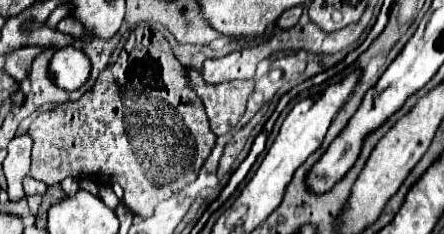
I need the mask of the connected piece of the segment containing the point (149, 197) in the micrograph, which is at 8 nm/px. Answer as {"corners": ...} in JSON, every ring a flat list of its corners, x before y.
{"corners":[[148,24,136,26,136,28,130,32,130,36,128,36,124,48,120,50,118,60,100,72,100,76,98,76,98,80,96,80,96,84,94,84,92,90,88,90,88,92,86,92,80,100,76,100,76,102,64,102,64,104,56,106,56,108,50,110,50,112,38,114,38,118,36,118,36,120,30,124,30,128,28,128,28,136,30,136,32,142,34,142,34,146,32,146,32,172,30,172,32,178,42,180,44,184,58,184,58,182,62,182,62,180,68,178,68,176,72,176,72,178,76,178,76,180,92,180,92,182,96,182,96,184,112,184,112,182,118,182,118,184,122,186,122,190,124,190,122,202,124,202,134,214,140,214,142,218,152,216,152,210,156,208,156,204,160,204,162,200,166,200,166,198,170,198,174,192,178,192,182,186,186,186,186,184,190,184,192,180,196,180,196,176,198,176,198,172,200,172,204,160,208,158,208,154,212,152,212,148,214,148,214,144,216,144,216,134,212,134,212,130,210,130,210,122,208,122,204,104,202,104,200,96,190,88,188,72,186,72,184,66,176,60,172,48,170,48,170,44,168,44,168,40,160,34,160,30,156,30,154,26,148,26]]}

